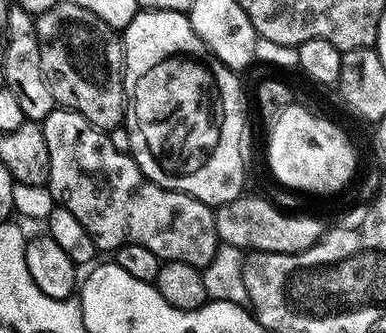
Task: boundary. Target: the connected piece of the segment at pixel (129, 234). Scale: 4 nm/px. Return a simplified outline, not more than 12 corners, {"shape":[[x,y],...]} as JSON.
{"shape":[[79,112],[40,123],[47,183],[98,251],[198,268],[214,207],[149,177]]}

